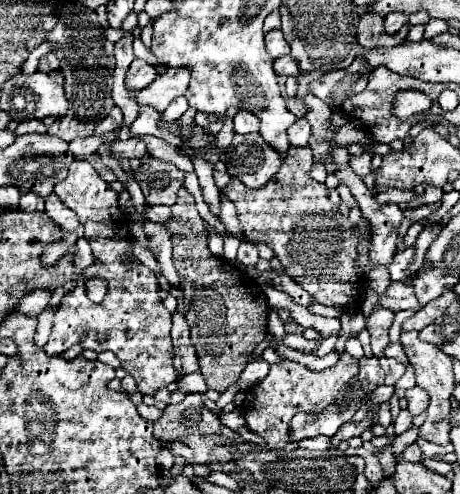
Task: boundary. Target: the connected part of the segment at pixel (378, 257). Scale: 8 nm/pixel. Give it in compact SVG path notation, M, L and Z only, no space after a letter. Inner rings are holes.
M334 148L330 152L330 162L334 162L334 166L338 166L338 170L336 170L338 180L350 188L356 202L360 204L362 214L370 222L370 228L372 228L372 248L370 248L370 254L368 254L370 268L380 268L380 266L388 268L392 264L394 256L396 256L396 238L398 238L398 228L400 228L400 222L404 218L404 212L400 210L398 204L380 204L376 200L376 194L372 194L372 190L366 188L364 180L358 174L354 174L354 170L350 170L350 154L348 154L346 148Z

